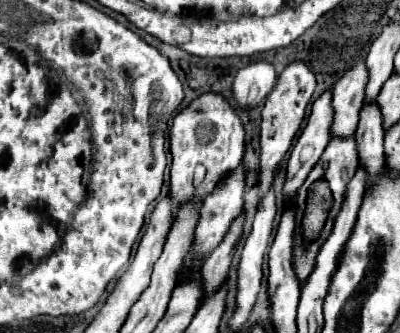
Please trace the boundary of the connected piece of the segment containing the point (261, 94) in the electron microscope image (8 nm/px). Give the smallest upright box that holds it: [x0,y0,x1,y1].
[234,61,276,105]

